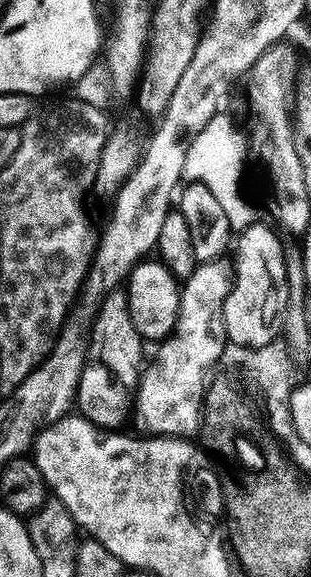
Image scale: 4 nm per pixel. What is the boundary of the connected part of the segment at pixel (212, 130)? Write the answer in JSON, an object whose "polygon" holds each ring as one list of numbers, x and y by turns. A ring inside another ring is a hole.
{"polygon":[[219,112,209,120,208,125,196,134,188,148,187,157,184,158,185,183,202,184,208,186,208,190,215,195,217,202,224,209,224,214,228,217,228,222,233,231,239,232,247,227,248,212,238,196,238,178,242,165,249,163,250,142,243,132,234,124,233,120,225,114]]}

